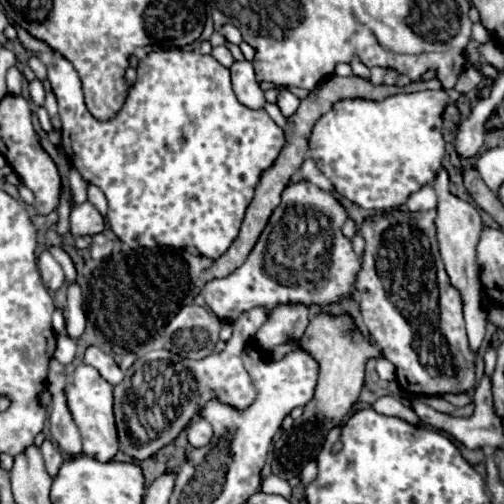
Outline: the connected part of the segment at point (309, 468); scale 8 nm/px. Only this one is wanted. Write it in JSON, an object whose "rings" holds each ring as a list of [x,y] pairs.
{"rings":[[[309,461],[305,467],[303,467],[303,471],[301,471],[301,489],[305,489],[313,479],[315,479],[315,475],[317,475],[317,465],[315,465],[315,461]]]}

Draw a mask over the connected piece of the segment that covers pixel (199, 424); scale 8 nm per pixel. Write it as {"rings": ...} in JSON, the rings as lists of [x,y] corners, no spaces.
{"rings":[[[193,417],[191,419],[191,423],[187,425],[187,439],[189,439],[189,443],[193,445],[193,447],[203,447],[203,445],[207,445],[209,443],[209,437],[213,435],[213,429],[211,429],[211,425],[203,419],[203,417]]]}

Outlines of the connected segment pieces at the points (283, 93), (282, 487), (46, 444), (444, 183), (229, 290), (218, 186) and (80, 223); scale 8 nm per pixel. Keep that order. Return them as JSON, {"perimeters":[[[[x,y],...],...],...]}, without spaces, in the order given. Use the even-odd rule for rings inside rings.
{"perimeters":[[[[279,89],[277,105],[279,105],[279,109],[281,109],[281,113],[283,113],[285,117],[291,117],[291,115],[297,111],[297,107],[299,107],[299,99],[297,99],[291,91]]],[[[271,475],[271,477],[267,477],[263,483],[261,483],[263,487],[263,491],[265,493],[277,493],[277,495],[289,495],[289,485],[287,485],[287,481],[285,479],[281,479],[281,477],[277,477],[277,475]]],[[[43,441],[41,445],[41,453],[43,453],[43,459],[45,459],[45,469],[47,473],[51,475],[51,479],[57,477],[61,465],[63,465],[63,455],[61,451],[51,443],[51,441]]],[[[441,169],[437,173],[433,187],[439,197],[435,227],[437,227],[437,241],[439,241],[441,259],[445,263],[445,269],[451,277],[453,287],[457,287],[463,295],[463,301],[465,301],[463,315],[465,315],[465,323],[467,323],[469,347],[473,353],[477,353],[483,343],[483,337],[487,333],[487,311],[483,307],[483,291],[481,291],[481,283],[477,281],[477,265],[475,265],[475,245],[477,245],[479,233],[483,229],[481,217],[479,217],[479,211],[471,203],[459,199],[457,195],[453,195],[449,191],[449,177],[447,177],[445,169]]],[[[291,183],[283,191],[281,205],[273,211],[247,261],[231,275],[205,283],[201,295],[207,307],[219,319],[235,321],[243,311],[255,305],[265,305],[269,311],[281,301],[305,301],[305,305],[319,303],[323,307],[349,295],[355,287],[361,263],[353,253],[351,241],[341,233],[345,219],[343,205],[331,193],[321,191],[313,183]],[[321,229],[327,229],[323,253]],[[315,239],[317,247],[313,247]]],[[[183,49],[151,51],[137,65],[137,79],[129,87],[123,107],[111,119],[107,119],[107,121],[99,121],[99,119],[95,119],[89,113],[89,109],[85,105],[85,99],[83,99],[83,85],[81,85],[79,73],[75,71],[73,63],[67,61],[61,53],[53,53],[53,59],[47,63],[47,77],[51,81],[53,93],[55,93],[57,103],[59,103],[59,115],[61,115],[61,121],[63,121],[63,127],[61,127],[63,149],[65,149],[67,157],[71,159],[71,165],[79,169],[83,179],[87,183],[97,185],[105,193],[107,203],[109,203],[107,221],[109,221],[113,233],[123,243],[127,243],[133,249],[137,249],[137,247],[155,247],[155,245],[169,245],[169,247],[181,247],[181,249],[191,247],[197,253],[201,253],[205,257],[211,257],[211,259],[221,257],[229,249],[229,245],[235,241],[235,237],[239,233],[239,227],[241,227],[243,217],[245,217],[245,209],[249,207],[249,203],[253,199],[255,185],[257,185],[261,173],[267,167],[273,165],[273,161],[277,159],[279,151],[283,149],[285,135],[283,135],[283,129],[277,127],[277,123],[263,109],[249,109],[249,107],[245,107],[245,105],[241,105],[237,101],[237,97],[235,97],[235,93],[231,89],[231,79],[229,79],[229,69],[227,67],[223,67],[215,57],[203,55],[199,51],[183,51]]],[[[81,203],[71,211],[71,233],[73,235],[95,235],[105,229],[103,215],[89,203]]]]}

